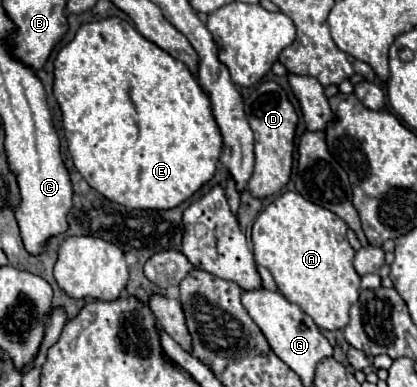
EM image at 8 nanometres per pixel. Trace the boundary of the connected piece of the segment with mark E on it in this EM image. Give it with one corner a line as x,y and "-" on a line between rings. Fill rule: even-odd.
118,16
82,24
80,30
76,32
74,40
68,42
58,52
58,56
54,60
54,98
56,98
58,106
62,108
64,136
68,140
68,150
72,154
74,166
78,168
78,172
84,176
84,180
94,190
98,190
112,202
120,202
122,206
138,208
138,210
168,210
172,206
178,206
180,202
188,200
196,190
200,190
206,182
210,182
210,178
216,172
216,162
220,160
220,154
222,154
222,138
220,138
220,130
212,118
208,96
200,88
198,80
192,76
192,72
186,68
186,64
172,58
168,52
158,48
154,42
146,40
130,22
126,22

